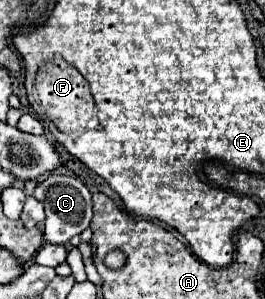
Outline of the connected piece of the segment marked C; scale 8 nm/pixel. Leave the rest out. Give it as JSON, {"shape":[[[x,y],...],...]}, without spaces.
{"shape":[[[51,173],[43,181],[37,183],[33,197],[37,197],[45,205],[45,241],[65,245],[71,237],[79,235],[83,229],[89,227],[91,221],[91,193],[79,177]]]}

